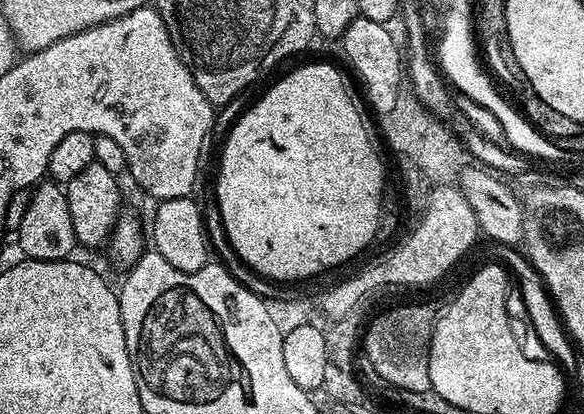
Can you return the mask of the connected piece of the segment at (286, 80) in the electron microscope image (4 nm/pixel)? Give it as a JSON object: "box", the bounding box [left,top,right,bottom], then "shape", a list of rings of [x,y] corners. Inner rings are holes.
{"box":[213,62,383,284],"shape":[[[311,62],[308,66],[299,66],[279,78],[255,103],[248,105],[236,120],[235,125],[225,135],[227,143],[223,146],[223,155],[219,158],[219,175],[215,178],[215,194],[213,201],[221,208],[221,220],[225,220],[225,232],[229,236],[229,244],[237,252],[240,260],[249,268],[253,268],[261,276],[272,278],[280,284],[298,284],[305,278],[322,275],[322,270],[331,270],[335,262],[347,262],[351,254],[359,250],[368,240],[374,239],[376,225],[382,212],[383,162],[371,143],[371,134],[363,123],[363,114],[343,79],[343,74],[335,66],[327,62]]]}

